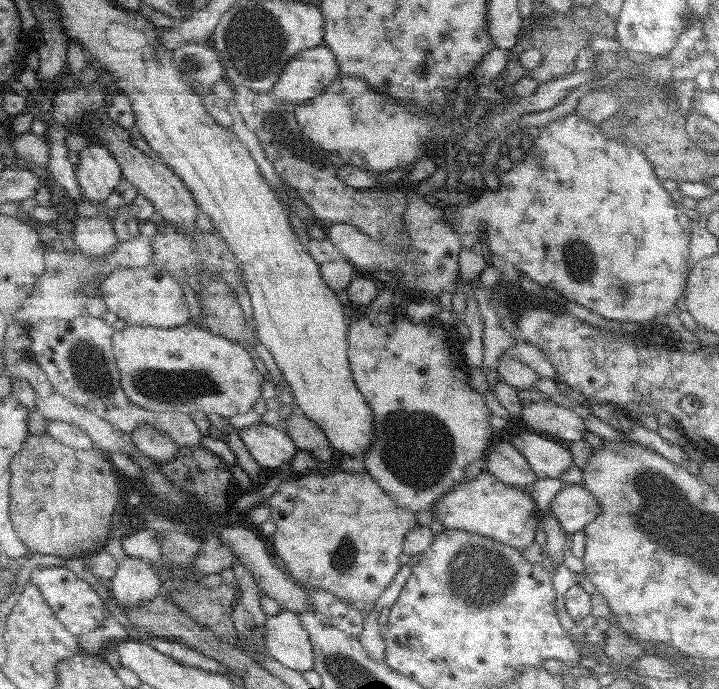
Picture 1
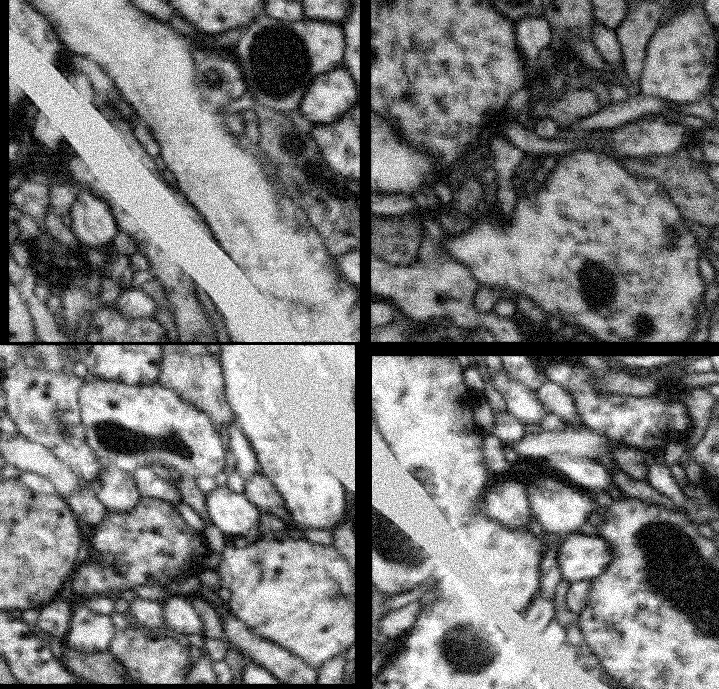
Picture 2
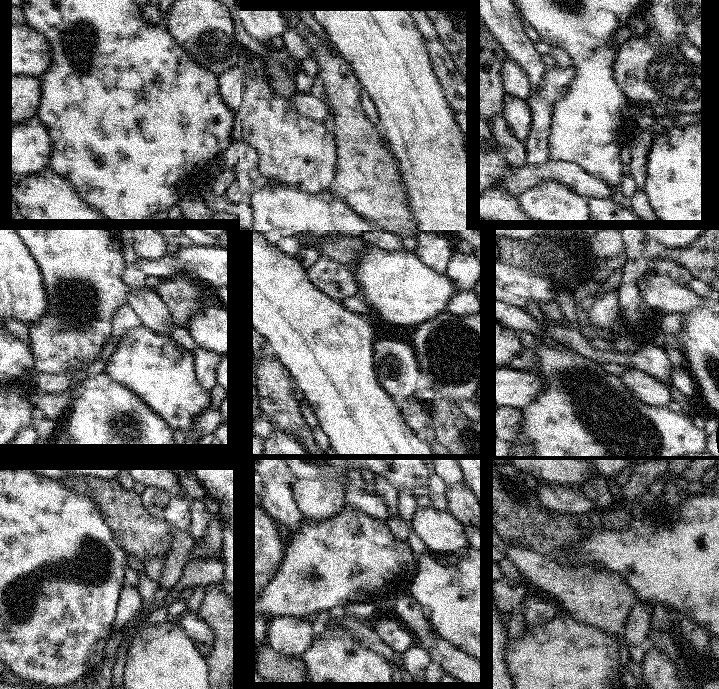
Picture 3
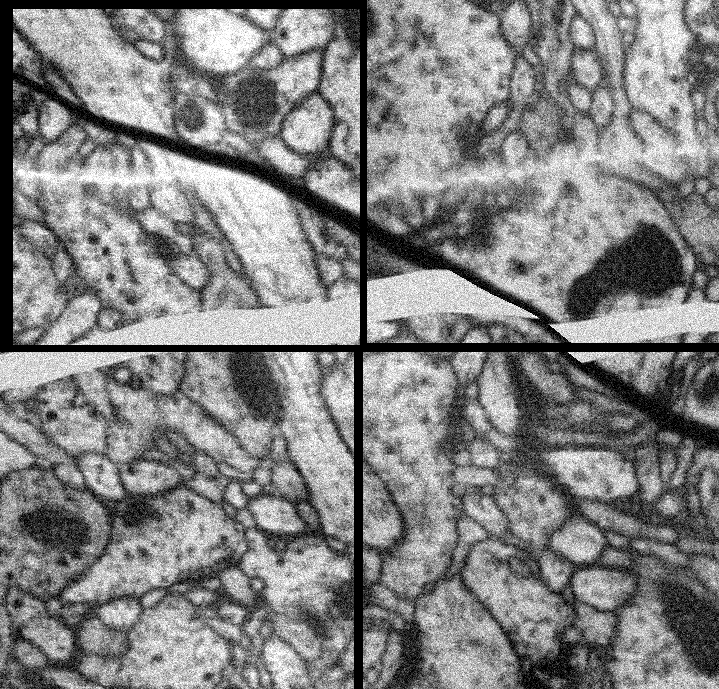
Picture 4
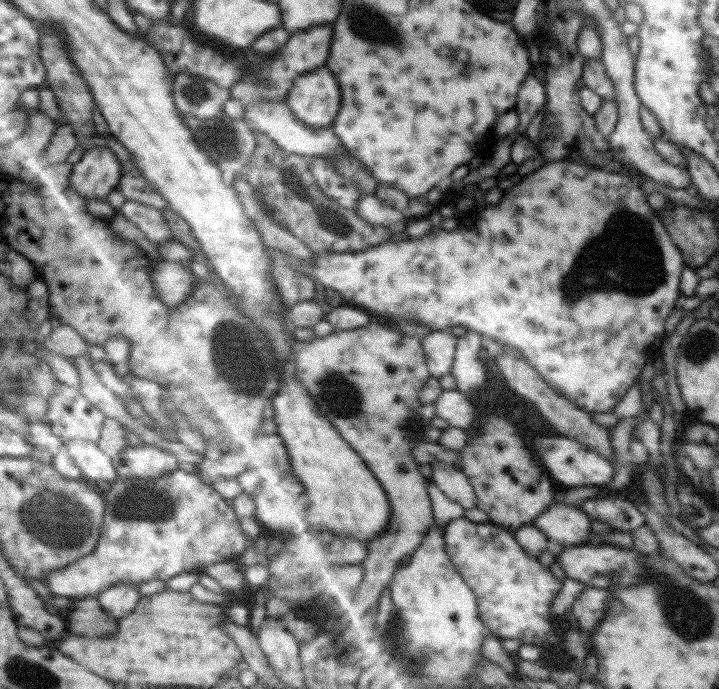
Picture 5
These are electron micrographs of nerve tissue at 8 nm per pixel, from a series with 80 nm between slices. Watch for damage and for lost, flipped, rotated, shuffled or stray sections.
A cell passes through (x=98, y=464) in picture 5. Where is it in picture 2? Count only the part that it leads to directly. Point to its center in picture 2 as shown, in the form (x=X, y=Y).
(x=87, y=505)

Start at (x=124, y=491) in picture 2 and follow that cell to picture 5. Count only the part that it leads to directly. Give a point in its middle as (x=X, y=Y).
(x=146, y=461)

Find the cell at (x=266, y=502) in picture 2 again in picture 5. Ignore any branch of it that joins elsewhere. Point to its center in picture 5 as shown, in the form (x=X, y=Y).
(x=267, y=451)

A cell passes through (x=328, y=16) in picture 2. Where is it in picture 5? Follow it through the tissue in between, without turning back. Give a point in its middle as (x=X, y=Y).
(x=309, y=0)

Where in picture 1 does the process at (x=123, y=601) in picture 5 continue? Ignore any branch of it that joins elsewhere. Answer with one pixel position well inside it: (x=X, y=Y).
(x=137, y=583)

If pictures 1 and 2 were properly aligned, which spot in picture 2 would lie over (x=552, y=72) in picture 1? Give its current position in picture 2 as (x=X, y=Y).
(x=571, y=112)

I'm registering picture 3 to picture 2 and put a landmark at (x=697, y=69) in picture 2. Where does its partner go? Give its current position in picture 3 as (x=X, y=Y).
(x=601, y=135)

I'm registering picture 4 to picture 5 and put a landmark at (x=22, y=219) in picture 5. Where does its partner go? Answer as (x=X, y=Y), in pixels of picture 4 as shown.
(x=44, y=195)

